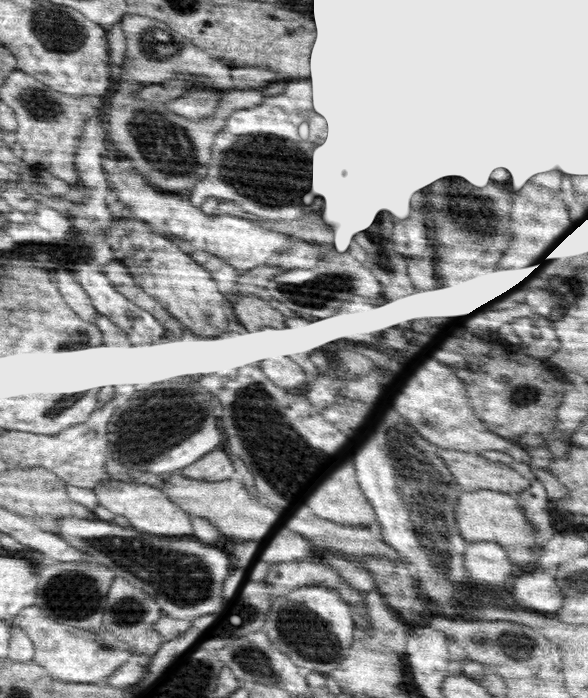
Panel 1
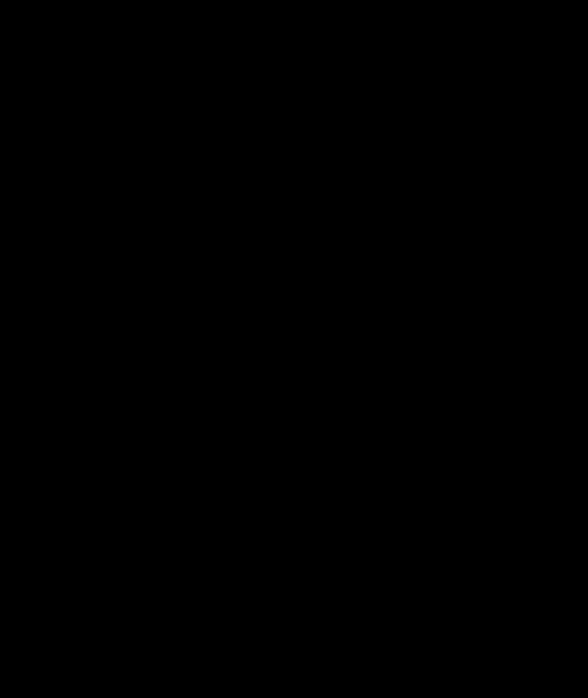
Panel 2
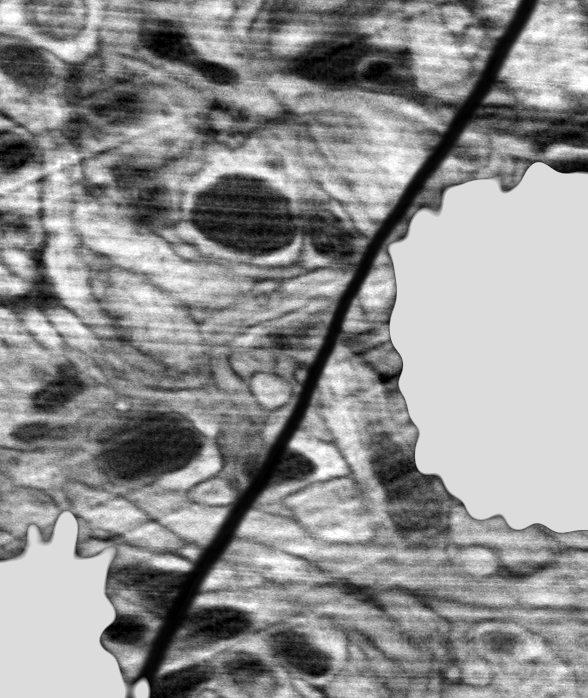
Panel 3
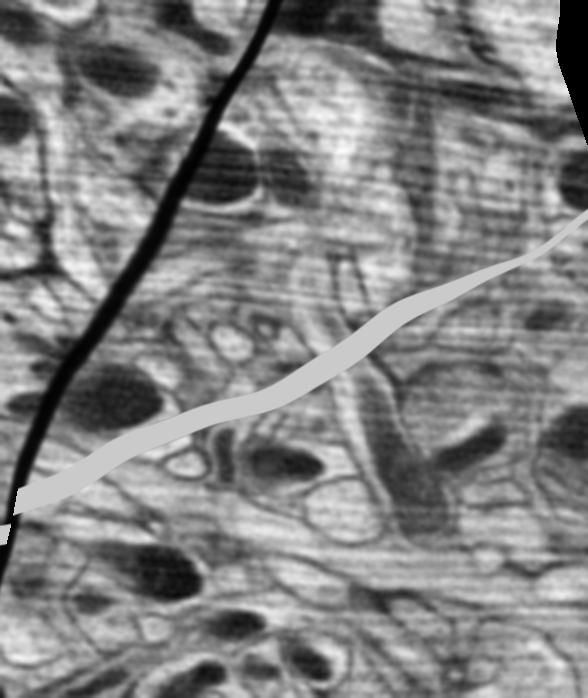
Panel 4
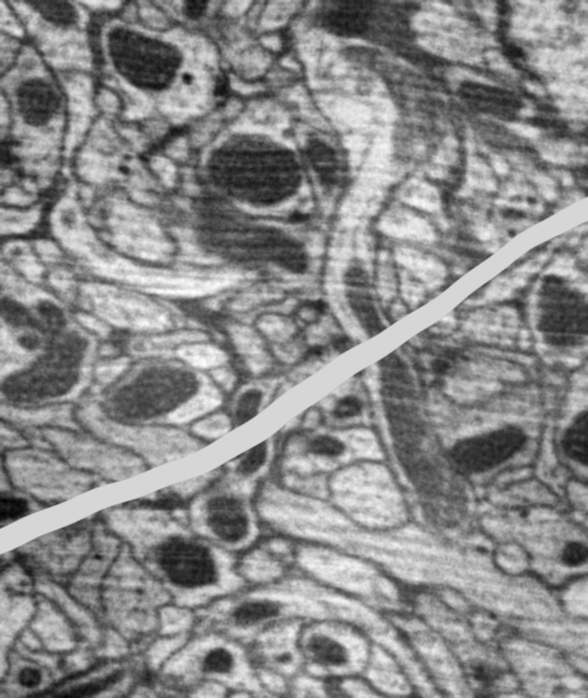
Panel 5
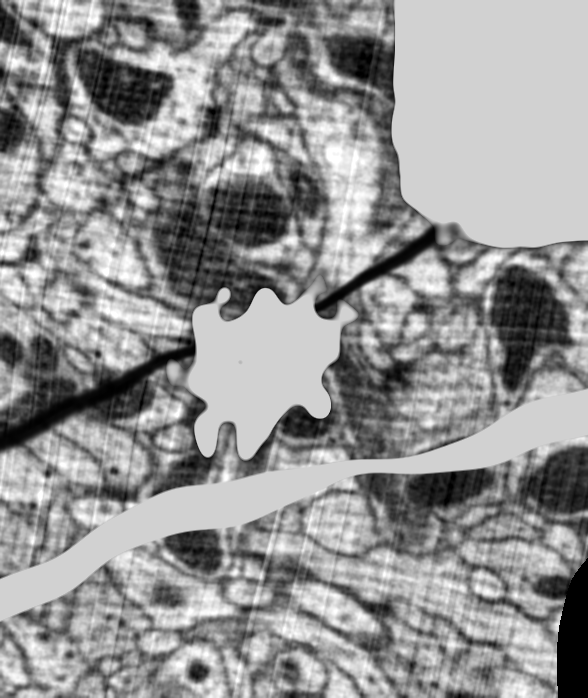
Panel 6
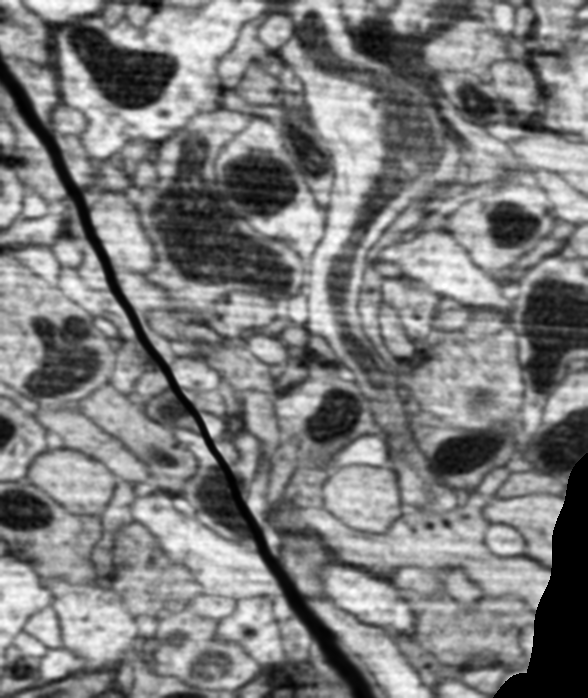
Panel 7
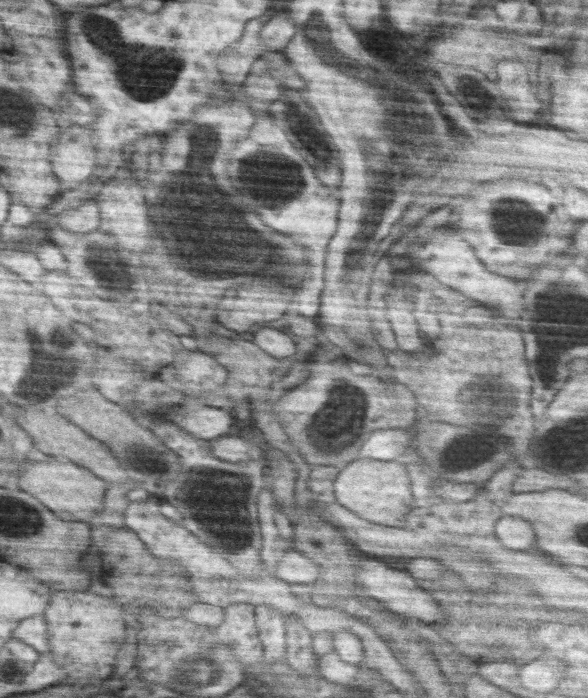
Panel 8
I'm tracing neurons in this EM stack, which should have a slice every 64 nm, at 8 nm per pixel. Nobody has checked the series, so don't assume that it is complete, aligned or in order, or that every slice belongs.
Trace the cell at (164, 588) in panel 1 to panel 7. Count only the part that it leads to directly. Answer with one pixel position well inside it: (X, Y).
(225, 568)

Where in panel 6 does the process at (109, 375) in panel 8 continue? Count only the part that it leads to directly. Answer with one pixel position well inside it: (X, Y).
(119, 357)

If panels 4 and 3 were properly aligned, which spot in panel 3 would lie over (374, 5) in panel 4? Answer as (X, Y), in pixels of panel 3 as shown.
(407, 54)

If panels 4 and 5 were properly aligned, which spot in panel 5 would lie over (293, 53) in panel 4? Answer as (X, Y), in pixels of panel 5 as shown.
(327, 53)

